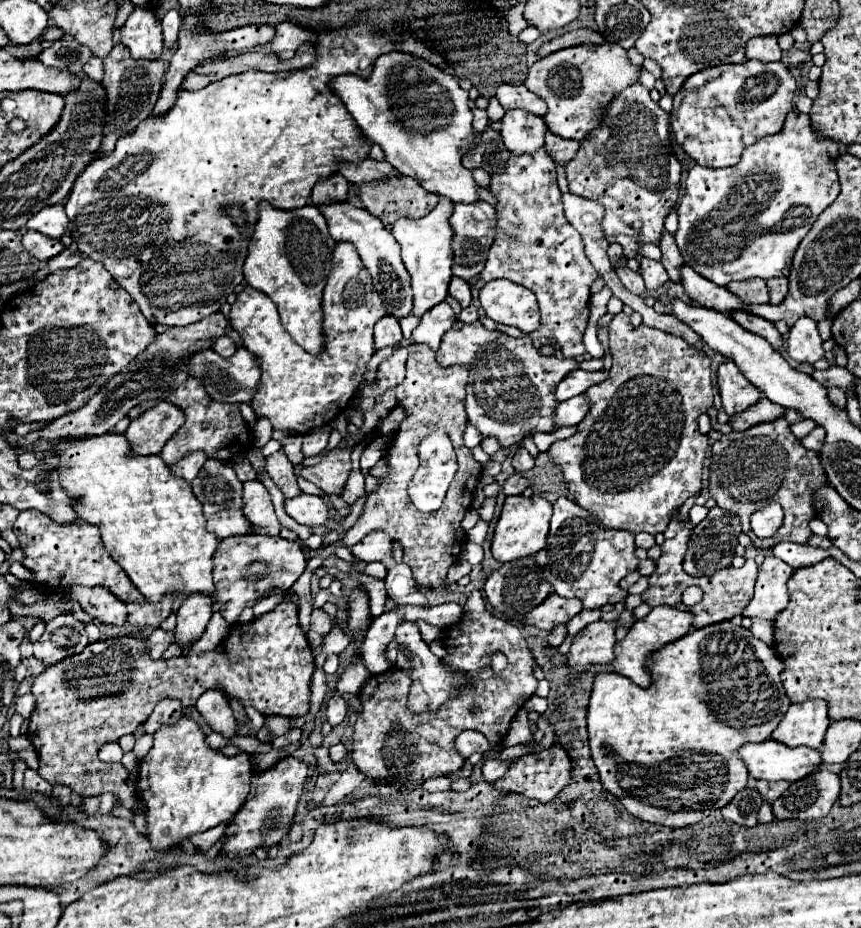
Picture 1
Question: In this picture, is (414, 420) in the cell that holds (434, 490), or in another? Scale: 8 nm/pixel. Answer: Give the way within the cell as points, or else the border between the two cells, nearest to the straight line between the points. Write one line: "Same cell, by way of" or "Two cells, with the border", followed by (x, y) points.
Two cells, with the border (447, 435), (444, 431), (435, 431), (426, 439), (423, 439), (418, 448), (419, 469), (417, 469), (415, 476), (407, 487)

